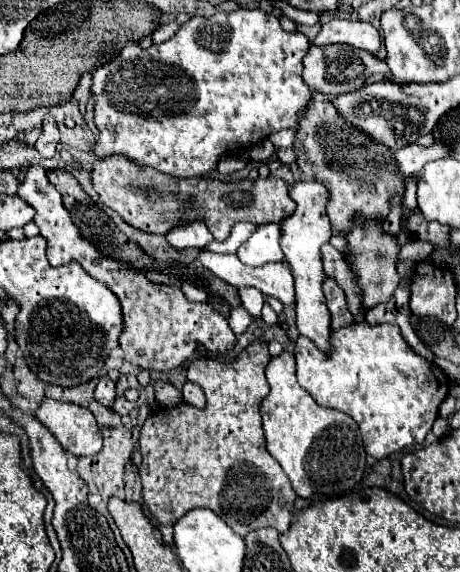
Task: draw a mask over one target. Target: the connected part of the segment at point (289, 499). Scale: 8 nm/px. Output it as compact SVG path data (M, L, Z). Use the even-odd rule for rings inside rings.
M264 340L248 344L232 362L196 360L188 368L188 380L198 382L198 386L206 392L206 408L198 410L192 404L180 402L174 408L158 408L146 418L140 430L142 464L138 474L142 478L144 504L160 524L174 524L178 518L182 518L182 514L186 514L186 510L192 508L210 508L222 520L226 520L226 524L238 536L268 526L276 528L278 532L286 532L290 528L296 494L278 462L266 454L266 442L262 438L260 404L268 394L268 382L264 376L268 362L270 354Z

